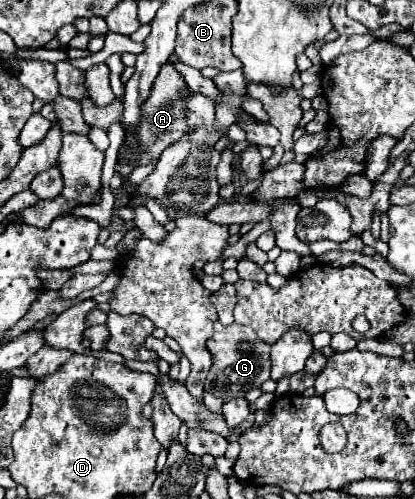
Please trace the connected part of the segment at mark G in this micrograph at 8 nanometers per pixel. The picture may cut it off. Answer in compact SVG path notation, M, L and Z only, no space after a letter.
M215 322L215 332L207 340L207 348L213 354L213 366L209 370L205 390L217 398L223 398L225 402L245 398L249 390L261 388L261 384L271 376L271 346L259 338L247 338L241 324L223 326L221 322Z

